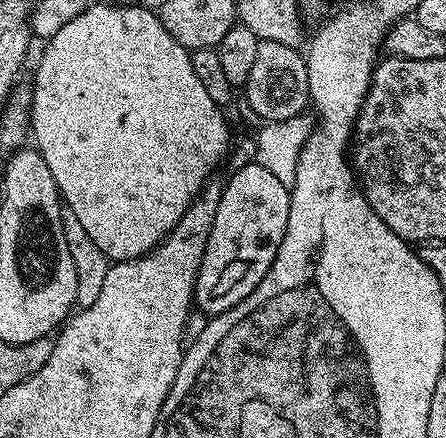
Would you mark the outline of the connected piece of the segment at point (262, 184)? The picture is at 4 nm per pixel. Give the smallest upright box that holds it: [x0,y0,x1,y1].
[194,160,290,315]

